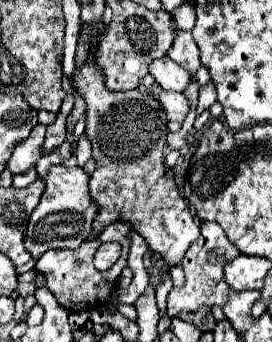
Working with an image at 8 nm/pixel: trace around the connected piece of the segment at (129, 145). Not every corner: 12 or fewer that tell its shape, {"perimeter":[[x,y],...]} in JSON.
{"perimeter":[[90,38],[74,90],[98,204],[92,232],[132,220],[174,266],[200,228],[166,166],[168,116],[110,92]]}

